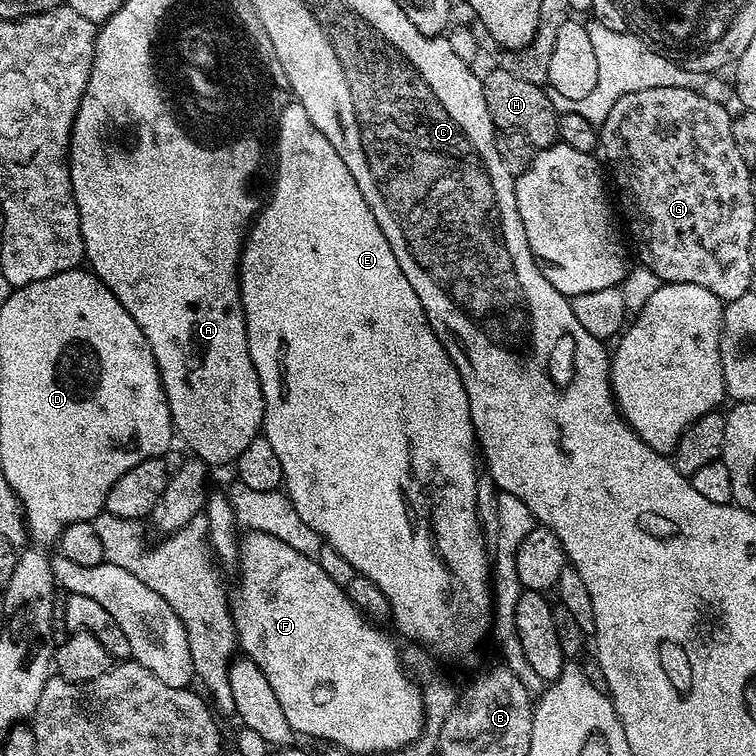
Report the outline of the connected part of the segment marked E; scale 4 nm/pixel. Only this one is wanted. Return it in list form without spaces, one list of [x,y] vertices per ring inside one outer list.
[[[289,102],[284,109],[281,107],[278,112],[274,179],[271,181],[270,195],[267,197],[264,207],[257,211],[246,233],[244,251],[240,254],[240,297],[246,318],[246,338],[250,350],[250,362],[254,362],[254,370],[258,374],[258,382],[262,386],[262,398],[264,399],[262,434],[268,439],[270,446],[274,446],[274,451],[278,453],[278,462],[282,462],[282,474],[284,475],[282,488],[288,499],[292,501],[292,511],[298,518],[302,518],[302,522],[306,522],[306,526],[310,526],[310,530],[317,532],[326,541],[327,547],[338,550],[338,554],[342,554],[342,558],[346,558],[346,562],[350,562],[350,566],[354,566],[357,574],[370,578],[370,582],[374,582],[374,586],[378,586],[378,590],[382,590],[382,594],[386,594],[390,620],[396,623],[396,628],[402,635],[412,639],[409,641],[431,650],[437,657],[464,656],[467,652],[474,651],[476,644],[483,642],[488,628],[490,632],[490,625],[494,620],[492,613],[494,592],[490,587],[490,557],[488,549],[484,546],[484,534],[480,531],[480,519],[476,513],[478,445],[476,431],[470,418],[470,402],[466,398],[466,390],[462,386],[462,378],[456,369],[455,360],[450,358],[450,354],[444,349],[442,342],[438,342],[438,338],[426,318],[426,310],[422,310],[422,302],[418,302],[418,294],[414,294],[414,286],[410,286],[410,282],[406,282],[406,274],[402,274],[402,266],[398,266],[398,258],[394,258],[394,250],[390,250],[390,242],[386,242],[386,234],[382,230],[382,226],[378,226],[378,218],[374,218],[370,206],[366,206],[366,198],[362,198],[362,190],[358,190],[358,182],[354,182],[350,170],[346,170],[346,162],[342,162],[342,158],[338,158],[338,150],[334,150],[334,146],[330,146],[330,142],[326,142],[326,134],[322,134],[322,130],[318,130],[318,126],[314,126],[314,122],[310,122],[310,114],[306,114],[302,104]]]

